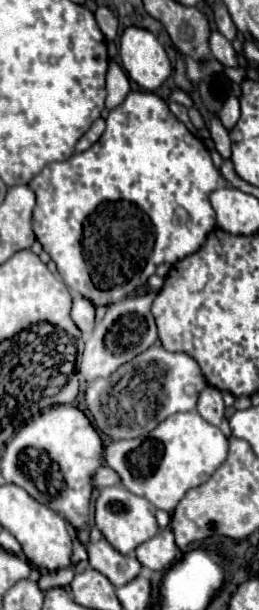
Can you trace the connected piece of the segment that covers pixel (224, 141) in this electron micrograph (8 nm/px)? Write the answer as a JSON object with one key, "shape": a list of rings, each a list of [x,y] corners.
{"shape":[[[213,116],[209,122],[211,139],[214,141],[215,149],[226,160],[231,157],[231,141],[228,131],[224,128],[217,116]]]}

